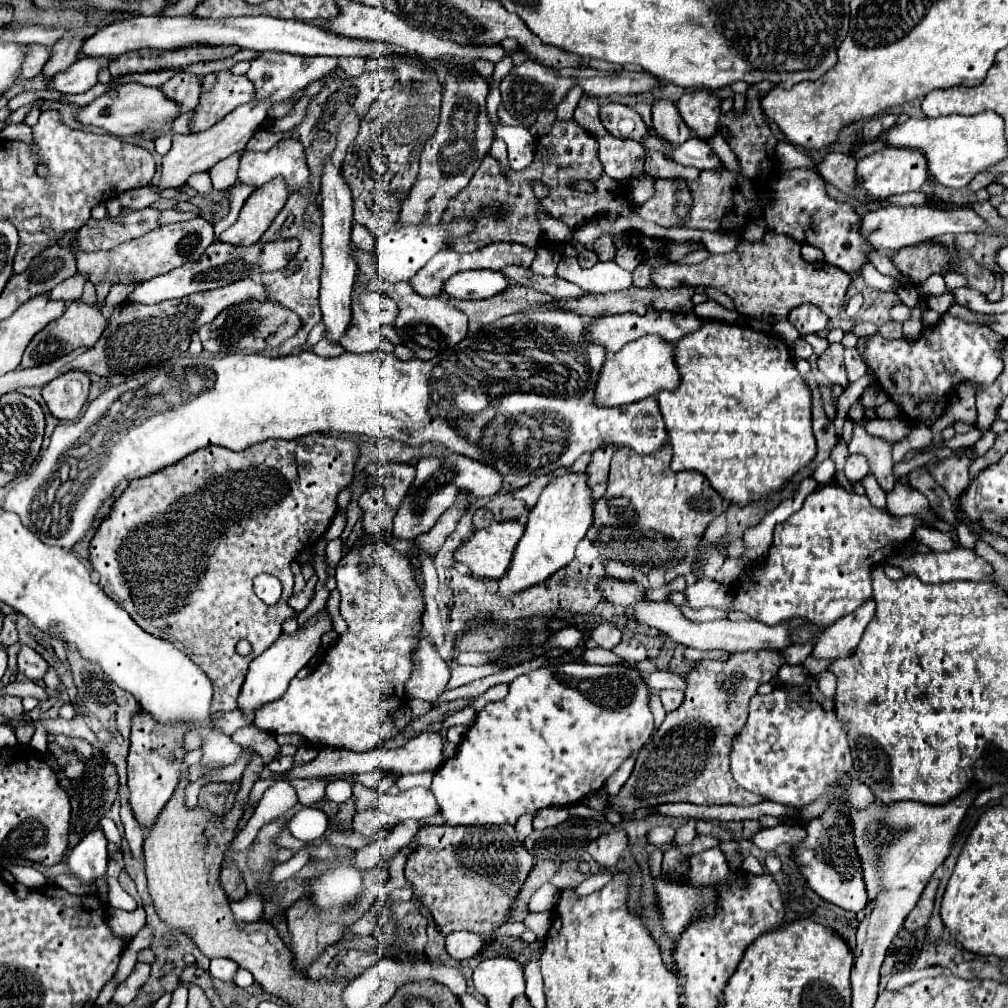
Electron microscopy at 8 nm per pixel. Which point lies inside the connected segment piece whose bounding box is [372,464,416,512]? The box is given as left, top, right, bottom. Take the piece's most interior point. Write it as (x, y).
(396, 478)

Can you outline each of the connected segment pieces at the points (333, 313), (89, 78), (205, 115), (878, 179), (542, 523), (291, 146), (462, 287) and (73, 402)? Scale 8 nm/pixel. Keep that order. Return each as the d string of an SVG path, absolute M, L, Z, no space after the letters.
M326 160L322 174L322 282L320 282L320 308L322 320L328 336L334 342L340 342L340 336L346 332L352 318L352 290L356 282L356 262L352 262L352 254L348 254L350 230L352 230L352 196L338 168L334 168L332 160Z
M78 58L68 70L52 76L46 86L60 94L82 94L96 84L100 66L108 66L110 58Z
M230 70L216 72L216 82L210 90L202 88L200 102L190 118L190 132L208 130L234 108L252 102L256 96L254 84L246 76L236 76Z
M882 148L862 160L858 160L856 168L858 184L872 196L872 198L886 198L890 194L902 194L910 190L920 190L928 178L928 168L924 162L924 154L918 150L900 150L900 148Z
M568 472L566 476L552 480L540 494L536 506L530 510L526 532L514 550L506 574L498 580L498 594L504 598L514 596L530 586L542 584L554 572L568 566L574 560L578 542L586 536L590 524L594 522L592 506L594 502L584 474Z
M286 138L268 152L246 152L240 158L238 182L258 188L276 176L284 176L290 190L308 192L308 166L300 140Z
M470 270L470 272L456 272L444 282L444 294L450 298L460 300L478 300L478 298L490 298L500 292L504 292L508 286L508 280L502 272L492 270Z
M66 372L58 376L56 380L48 382L42 388L42 398L54 418L60 420L76 420L78 412L82 410L88 388L90 388L90 376L86 372Z

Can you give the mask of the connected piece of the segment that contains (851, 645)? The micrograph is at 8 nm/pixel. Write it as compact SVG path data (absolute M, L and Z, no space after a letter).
M868 600L868 604L854 610L854 614L848 614L840 618L836 624L828 626L828 630L824 630L816 640L812 656L826 660L848 658L850 652L858 646L868 622L874 616L874 610L874 600Z

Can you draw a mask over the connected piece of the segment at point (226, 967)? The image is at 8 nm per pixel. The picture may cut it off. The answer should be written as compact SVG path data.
M214 958L210 962L210 974L218 980L224 980L224 982L230 982L234 980L234 972L238 970L236 962L228 960L228 958Z

